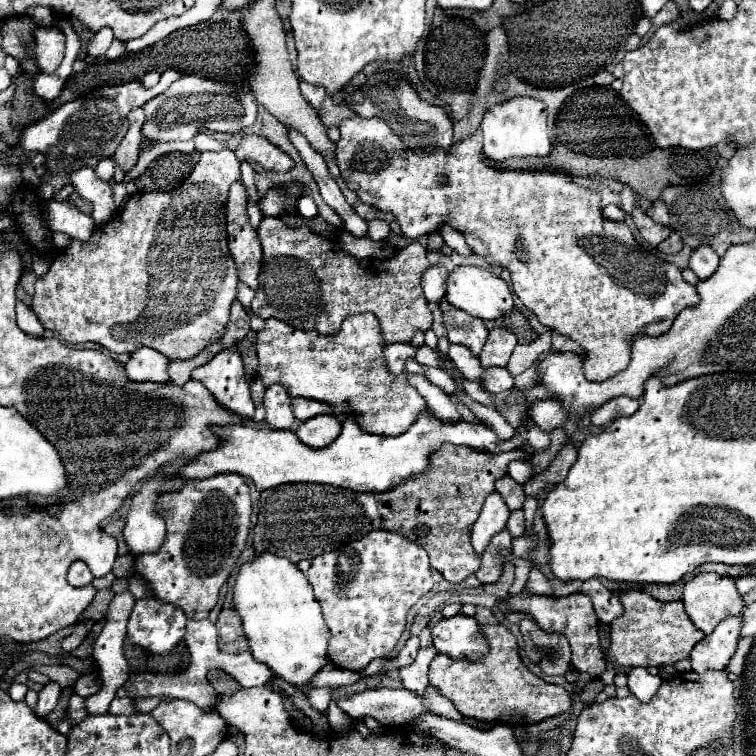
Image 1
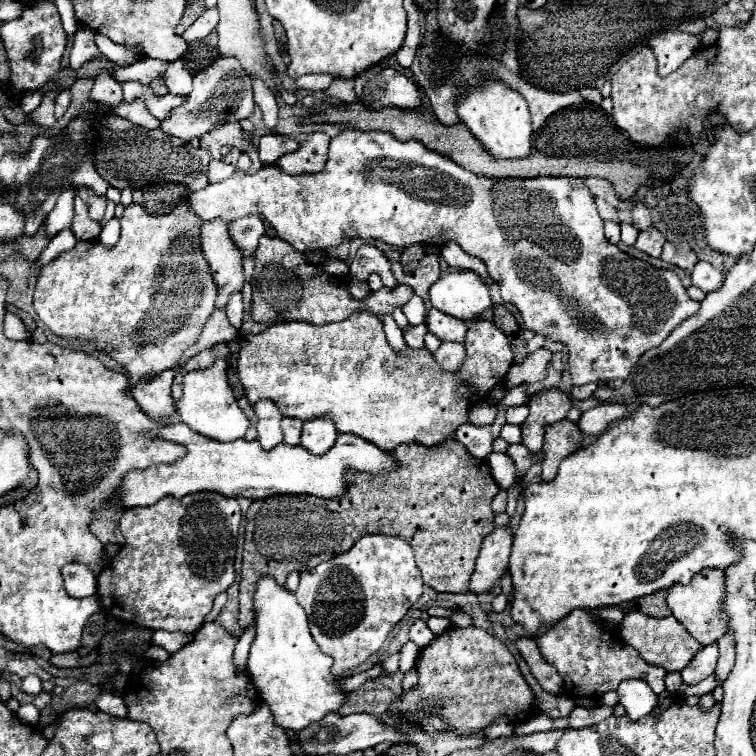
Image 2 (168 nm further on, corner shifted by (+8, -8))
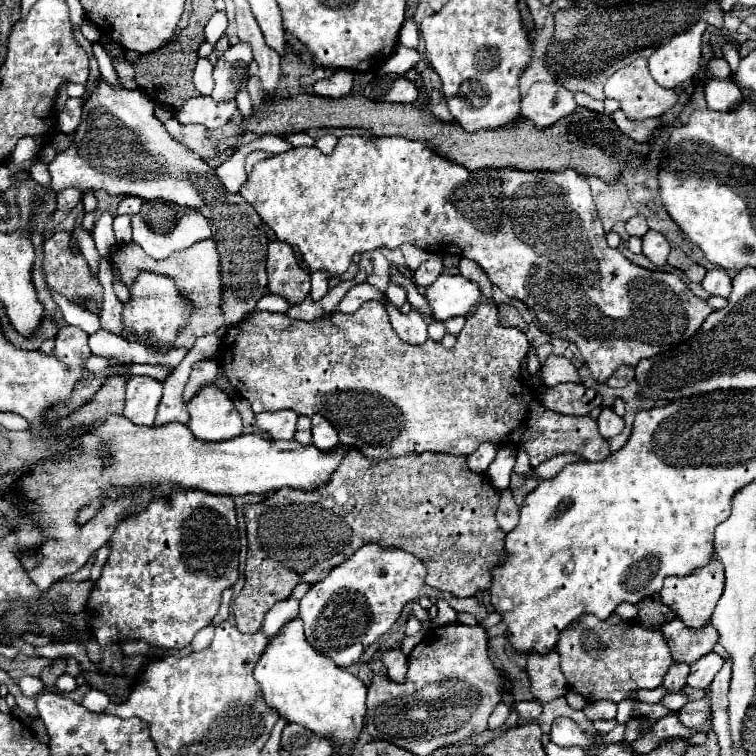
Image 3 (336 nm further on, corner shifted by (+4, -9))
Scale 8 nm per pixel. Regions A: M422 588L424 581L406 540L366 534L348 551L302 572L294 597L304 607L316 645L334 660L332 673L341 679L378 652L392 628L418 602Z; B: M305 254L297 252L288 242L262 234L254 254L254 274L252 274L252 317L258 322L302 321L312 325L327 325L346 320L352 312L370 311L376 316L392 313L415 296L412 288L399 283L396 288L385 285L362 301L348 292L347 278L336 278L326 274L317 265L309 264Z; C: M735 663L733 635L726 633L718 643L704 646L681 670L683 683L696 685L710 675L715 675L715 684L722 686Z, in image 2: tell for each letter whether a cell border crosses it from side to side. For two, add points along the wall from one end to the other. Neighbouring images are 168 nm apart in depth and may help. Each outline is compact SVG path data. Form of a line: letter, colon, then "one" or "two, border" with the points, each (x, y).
A: one
B: one
C: two, border (717, 643), (718, 657), (714, 669), (715, 674)

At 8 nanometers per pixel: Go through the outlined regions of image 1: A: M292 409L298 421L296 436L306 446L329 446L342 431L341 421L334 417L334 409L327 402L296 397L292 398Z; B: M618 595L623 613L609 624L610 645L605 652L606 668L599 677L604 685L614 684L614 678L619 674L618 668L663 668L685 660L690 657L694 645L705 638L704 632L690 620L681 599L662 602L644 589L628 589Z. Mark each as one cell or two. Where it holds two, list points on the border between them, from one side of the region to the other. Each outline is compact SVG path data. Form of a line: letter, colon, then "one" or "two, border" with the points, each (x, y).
A: two, border (333, 416), (330, 413), (320, 413), (298, 423)
B: one

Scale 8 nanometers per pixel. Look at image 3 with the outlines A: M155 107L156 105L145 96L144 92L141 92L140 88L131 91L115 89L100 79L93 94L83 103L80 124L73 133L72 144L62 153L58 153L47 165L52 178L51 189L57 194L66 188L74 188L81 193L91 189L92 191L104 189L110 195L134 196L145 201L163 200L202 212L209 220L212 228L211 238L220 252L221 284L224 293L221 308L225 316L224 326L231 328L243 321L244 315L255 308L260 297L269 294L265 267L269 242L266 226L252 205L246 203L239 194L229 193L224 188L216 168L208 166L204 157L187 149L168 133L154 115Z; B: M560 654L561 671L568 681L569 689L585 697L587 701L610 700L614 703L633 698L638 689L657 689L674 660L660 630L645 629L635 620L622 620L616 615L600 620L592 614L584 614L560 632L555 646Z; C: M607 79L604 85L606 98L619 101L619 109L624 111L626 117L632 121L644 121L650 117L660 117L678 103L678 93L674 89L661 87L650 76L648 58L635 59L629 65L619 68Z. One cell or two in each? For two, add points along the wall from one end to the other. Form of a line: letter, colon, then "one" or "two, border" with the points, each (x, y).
A: one
B: one
C: one

